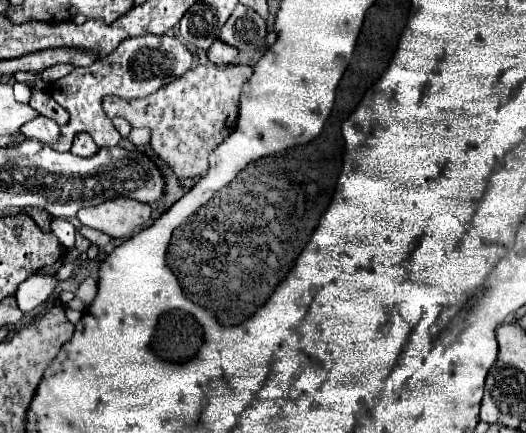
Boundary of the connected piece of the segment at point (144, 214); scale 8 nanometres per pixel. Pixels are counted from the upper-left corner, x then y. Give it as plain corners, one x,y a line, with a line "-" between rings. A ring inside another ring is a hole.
110,199
96,207
86,207
76,215
82,225
108,233
116,239
132,237
140,231
152,217
152,207
148,203
138,203
134,199

